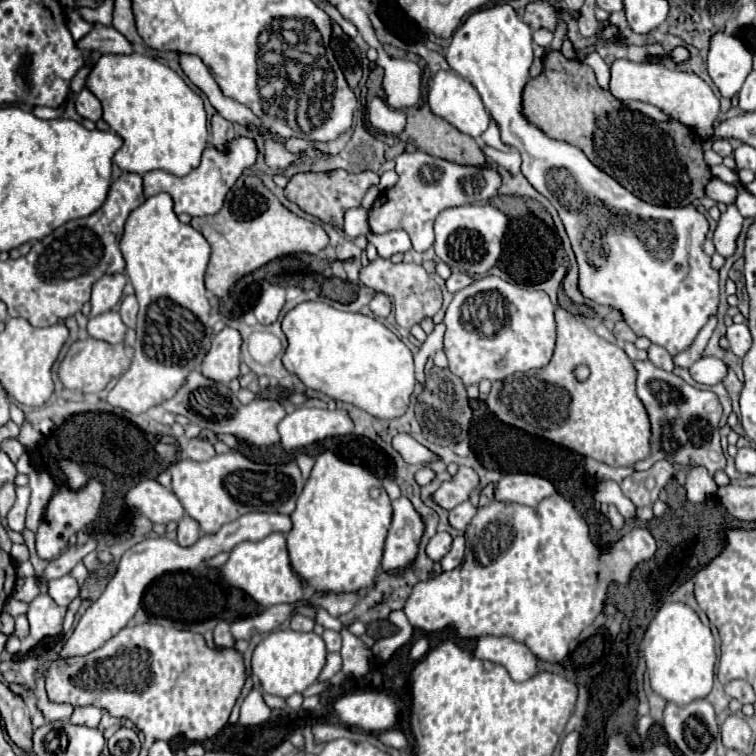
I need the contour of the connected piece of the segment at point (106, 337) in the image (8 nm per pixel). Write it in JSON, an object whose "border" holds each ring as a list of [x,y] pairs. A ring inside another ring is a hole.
{"border":[[[117,310],[103,312],[99,316],[89,316],[87,322],[87,334],[91,338],[109,342],[109,344],[119,344],[125,336],[127,326],[121,322],[121,316]]]}

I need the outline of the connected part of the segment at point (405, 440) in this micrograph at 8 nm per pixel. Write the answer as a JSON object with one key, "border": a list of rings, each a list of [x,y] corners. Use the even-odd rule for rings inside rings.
{"border":[[[397,434],[393,438],[393,446],[395,446],[395,450],[401,452],[403,460],[409,462],[409,464],[427,464],[427,462],[439,460],[439,456],[435,452],[431,452],[429,448],[425,448],[423,444],[419,444],[409,434]]]}

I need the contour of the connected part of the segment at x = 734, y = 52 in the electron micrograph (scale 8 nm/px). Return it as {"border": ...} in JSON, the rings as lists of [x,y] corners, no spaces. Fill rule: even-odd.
{"border":[[[715,32],[709,40],[707,70],[721,96],[731,98],[751,72],[751,52],[737,36]]]}

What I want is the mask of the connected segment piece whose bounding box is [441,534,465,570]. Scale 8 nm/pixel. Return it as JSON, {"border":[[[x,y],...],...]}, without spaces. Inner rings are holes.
{"border":[[[461,534],[461,536],[455,536],[455,538],[453,538],[451,552],[441,560],[443,570],[453,570],[455,566],[459,566],[459,564],[463,562],[463,554],[465,554],[465,538],[463,538],[463,534]]]}

